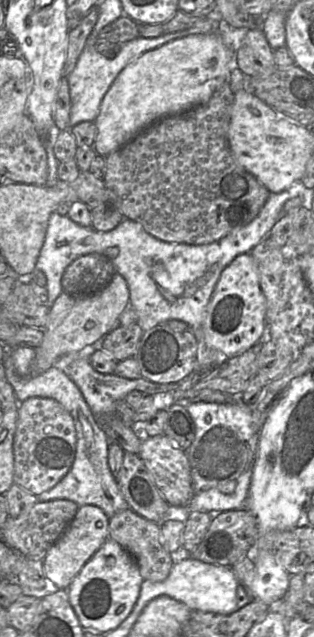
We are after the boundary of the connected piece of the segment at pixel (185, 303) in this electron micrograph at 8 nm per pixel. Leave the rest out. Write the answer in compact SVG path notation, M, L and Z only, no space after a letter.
M294 184L282 192L270 192L258 215L250 223L234 229L216 242L205 245L161 241L148 234L141 224L127 218L113 230L101 232L92 227L79 226L68 216L53 212L35 267L35 270L42 271L47 279L46 306L51 308L63 292L63 273L75 259L90 253L102 254L111 260L116 273L126 280L130 305L139 316L138 325L141 328L151 329L167 320L180 320L188 324L198 343L197 370L183 379L198 380L202 374L220 365L227 358L206 343L202 331L207 305L222 270L236 256L250 253L254 246L267 238L272 226L284 212L285 202L293 196L298 196Z

